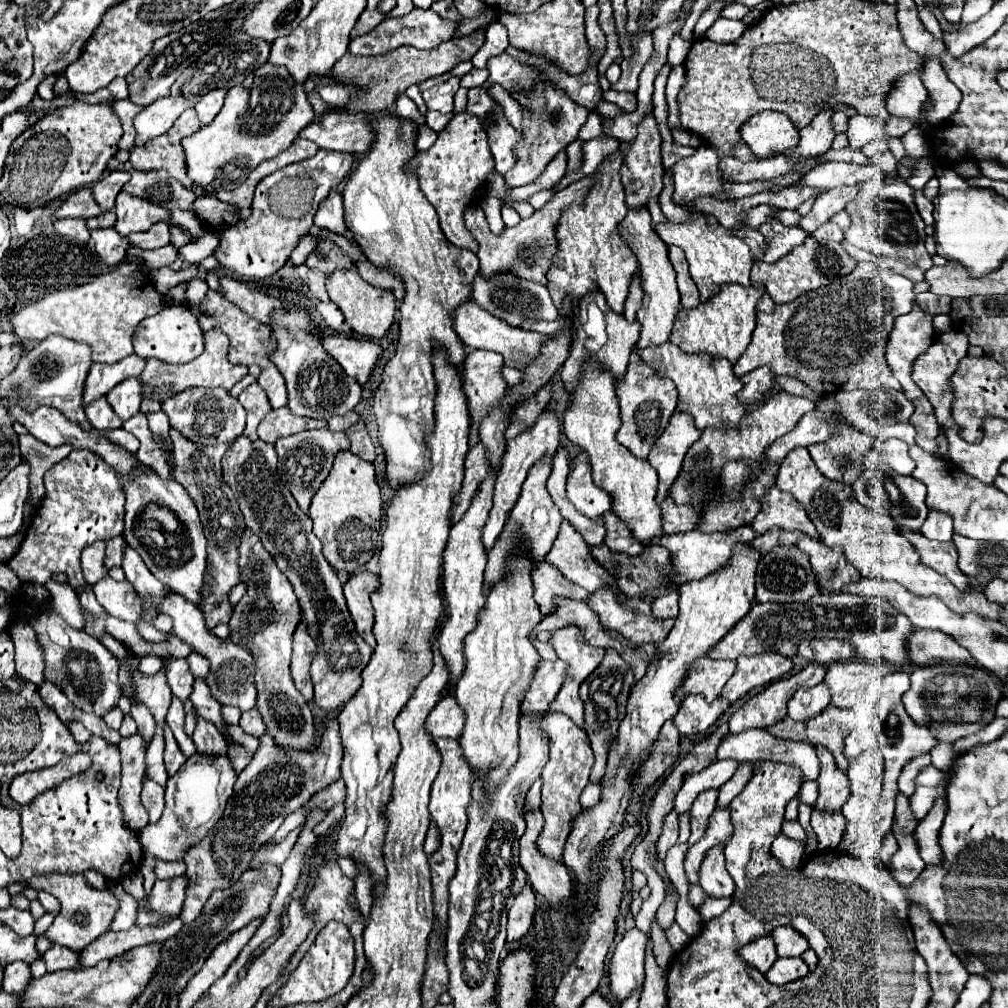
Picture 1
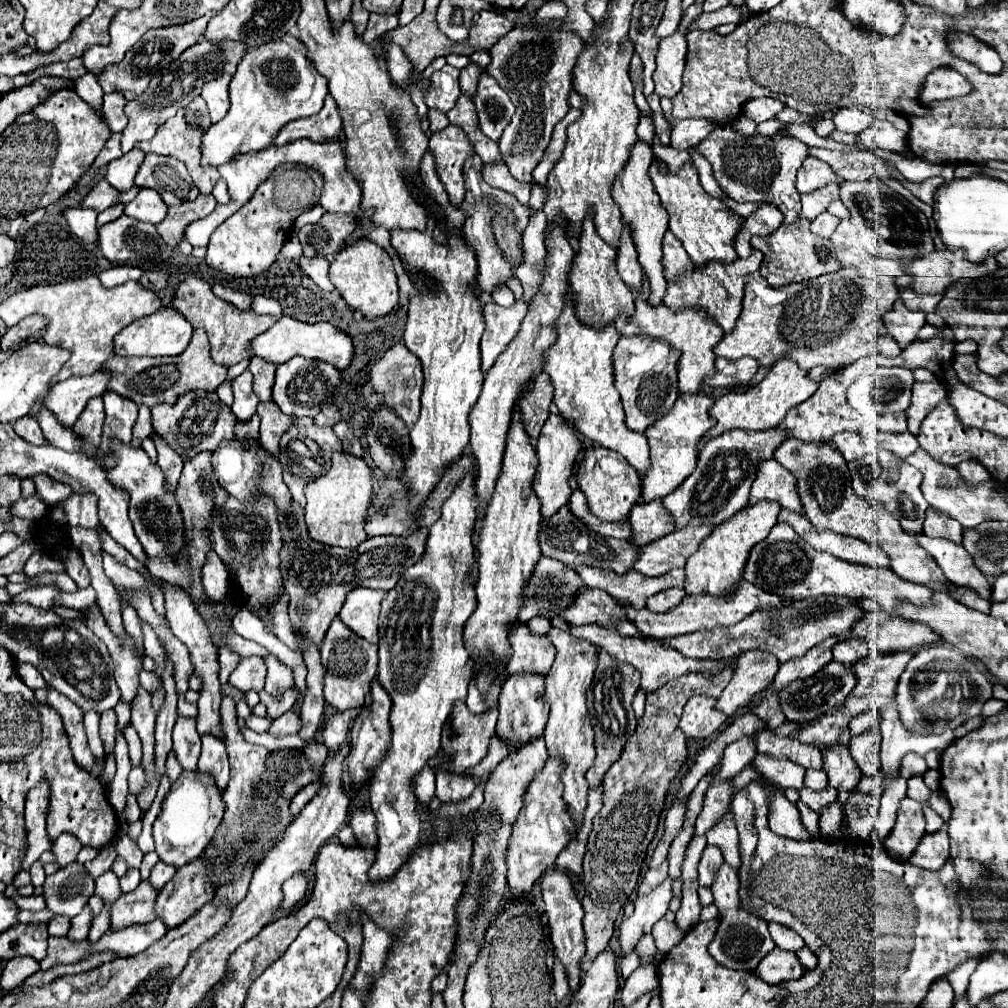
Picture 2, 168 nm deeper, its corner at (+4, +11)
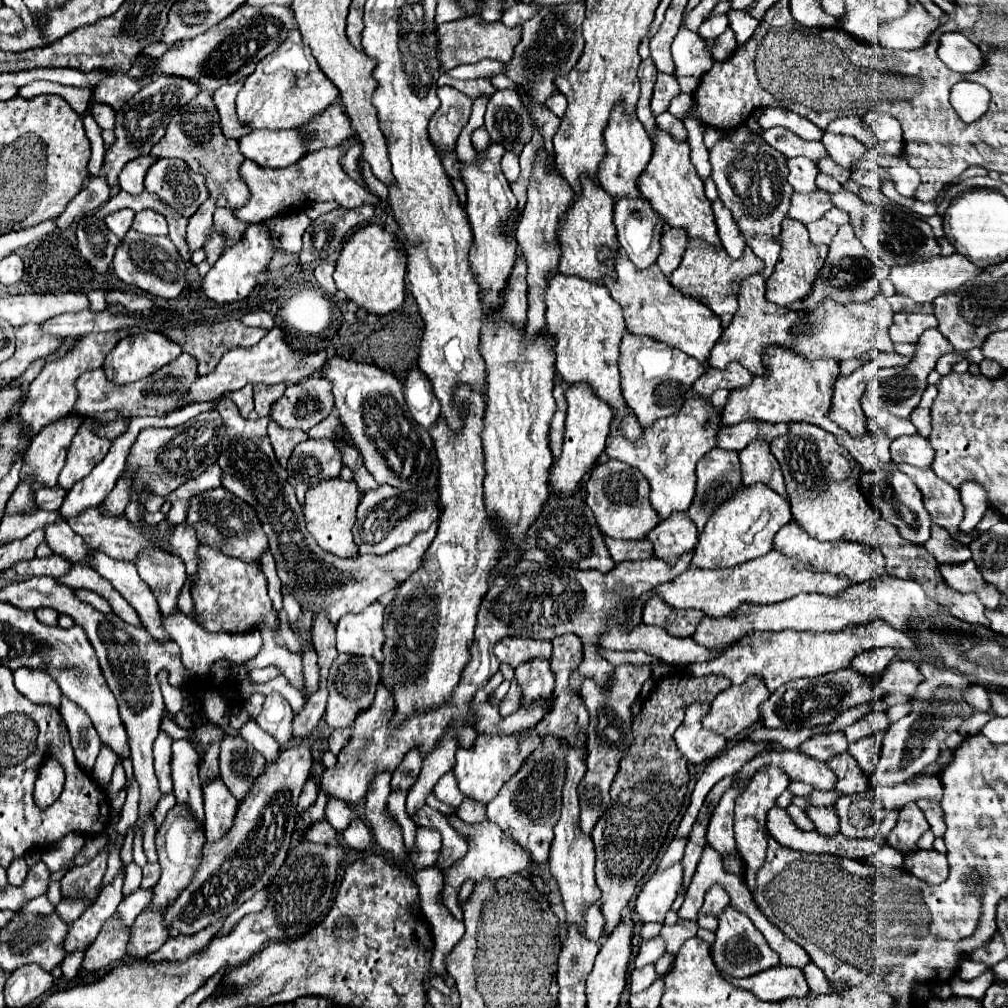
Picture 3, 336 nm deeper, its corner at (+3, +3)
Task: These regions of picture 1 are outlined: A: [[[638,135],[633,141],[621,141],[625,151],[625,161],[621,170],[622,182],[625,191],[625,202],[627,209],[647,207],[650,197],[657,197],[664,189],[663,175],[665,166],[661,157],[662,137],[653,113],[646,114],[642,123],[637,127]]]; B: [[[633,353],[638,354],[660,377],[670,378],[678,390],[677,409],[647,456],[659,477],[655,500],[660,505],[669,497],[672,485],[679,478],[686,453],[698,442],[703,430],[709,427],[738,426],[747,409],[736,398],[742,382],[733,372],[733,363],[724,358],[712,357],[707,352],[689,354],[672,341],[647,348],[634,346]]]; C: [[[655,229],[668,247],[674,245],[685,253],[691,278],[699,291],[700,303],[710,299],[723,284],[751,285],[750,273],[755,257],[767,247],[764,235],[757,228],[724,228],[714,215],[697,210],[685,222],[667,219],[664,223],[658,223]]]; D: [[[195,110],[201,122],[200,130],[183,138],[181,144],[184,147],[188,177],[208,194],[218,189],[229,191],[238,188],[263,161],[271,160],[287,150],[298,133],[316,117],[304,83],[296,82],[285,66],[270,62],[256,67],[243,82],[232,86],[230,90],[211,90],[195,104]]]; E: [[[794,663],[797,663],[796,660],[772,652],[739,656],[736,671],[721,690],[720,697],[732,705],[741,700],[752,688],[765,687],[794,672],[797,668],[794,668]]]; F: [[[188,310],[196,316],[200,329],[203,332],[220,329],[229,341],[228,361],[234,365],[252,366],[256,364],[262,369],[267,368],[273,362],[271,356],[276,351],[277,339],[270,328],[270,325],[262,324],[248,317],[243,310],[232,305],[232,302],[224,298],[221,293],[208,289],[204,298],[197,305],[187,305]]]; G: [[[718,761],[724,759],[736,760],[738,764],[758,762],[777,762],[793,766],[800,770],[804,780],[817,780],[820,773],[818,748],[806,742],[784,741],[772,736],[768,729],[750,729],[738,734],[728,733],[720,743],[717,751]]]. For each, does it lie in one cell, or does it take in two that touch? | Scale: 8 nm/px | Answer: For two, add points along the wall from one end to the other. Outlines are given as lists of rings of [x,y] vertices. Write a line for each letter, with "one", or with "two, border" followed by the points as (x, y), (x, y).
A: one
B: two, border (676, 409), (689, 413), (694, 423), (702, 431)
C: one
D: two, border (227, 91), (219, 112), (209, 124), (201, 127)
E: one
F: one
G: one

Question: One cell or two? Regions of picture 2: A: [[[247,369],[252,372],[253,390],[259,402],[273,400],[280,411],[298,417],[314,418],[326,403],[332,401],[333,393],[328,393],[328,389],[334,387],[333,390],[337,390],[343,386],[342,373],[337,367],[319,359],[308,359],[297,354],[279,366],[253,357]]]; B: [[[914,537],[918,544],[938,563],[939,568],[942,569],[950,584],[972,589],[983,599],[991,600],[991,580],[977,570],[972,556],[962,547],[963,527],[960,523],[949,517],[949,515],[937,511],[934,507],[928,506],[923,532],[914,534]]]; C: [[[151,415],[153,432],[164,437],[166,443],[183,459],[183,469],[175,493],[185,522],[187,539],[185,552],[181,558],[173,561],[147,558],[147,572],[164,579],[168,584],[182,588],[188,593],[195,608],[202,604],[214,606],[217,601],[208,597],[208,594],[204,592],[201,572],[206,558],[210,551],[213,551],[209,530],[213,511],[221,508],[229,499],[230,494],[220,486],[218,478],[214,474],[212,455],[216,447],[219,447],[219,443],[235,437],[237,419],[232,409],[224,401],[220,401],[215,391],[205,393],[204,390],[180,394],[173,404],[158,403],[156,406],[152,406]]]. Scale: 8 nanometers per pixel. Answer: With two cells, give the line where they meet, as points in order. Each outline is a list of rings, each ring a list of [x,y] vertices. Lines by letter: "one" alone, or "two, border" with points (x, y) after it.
A: two, border (277, 366), (271, 389), (272, 399)
B: two, border (922, 534), (948, 538), (960, 544)
C: two, border (212, 452), (201, 450), (192, 458), (186, 457), (183, 460)

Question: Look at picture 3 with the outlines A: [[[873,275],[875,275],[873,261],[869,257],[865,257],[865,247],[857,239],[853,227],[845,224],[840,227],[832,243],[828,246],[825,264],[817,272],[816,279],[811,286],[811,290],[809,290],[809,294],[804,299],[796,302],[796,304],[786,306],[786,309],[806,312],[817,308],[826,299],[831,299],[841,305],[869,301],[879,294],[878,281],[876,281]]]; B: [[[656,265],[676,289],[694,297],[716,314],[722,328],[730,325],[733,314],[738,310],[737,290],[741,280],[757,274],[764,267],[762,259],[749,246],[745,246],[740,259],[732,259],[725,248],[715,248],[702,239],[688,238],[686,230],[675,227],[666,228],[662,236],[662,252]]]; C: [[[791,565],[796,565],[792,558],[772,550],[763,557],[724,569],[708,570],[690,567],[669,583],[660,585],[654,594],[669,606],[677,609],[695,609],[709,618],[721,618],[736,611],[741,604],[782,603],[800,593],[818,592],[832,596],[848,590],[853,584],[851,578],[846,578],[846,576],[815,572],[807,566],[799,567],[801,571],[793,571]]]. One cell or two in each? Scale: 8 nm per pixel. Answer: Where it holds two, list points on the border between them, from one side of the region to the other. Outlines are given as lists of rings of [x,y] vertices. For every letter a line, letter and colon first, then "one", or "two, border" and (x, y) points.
A: one
B: two, border (688, 238), (682, 258), (670, 273), (669, 278)
C: one

